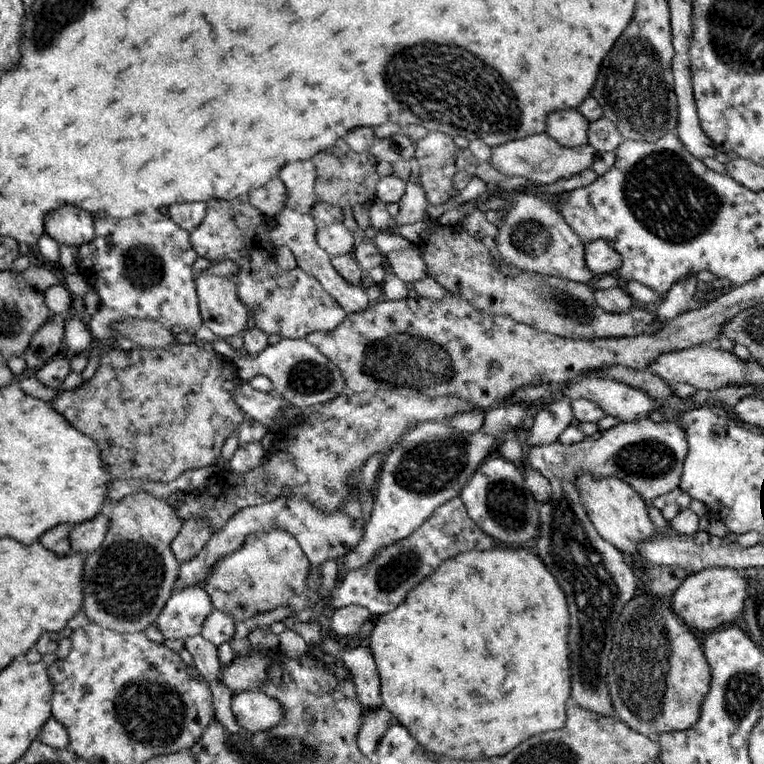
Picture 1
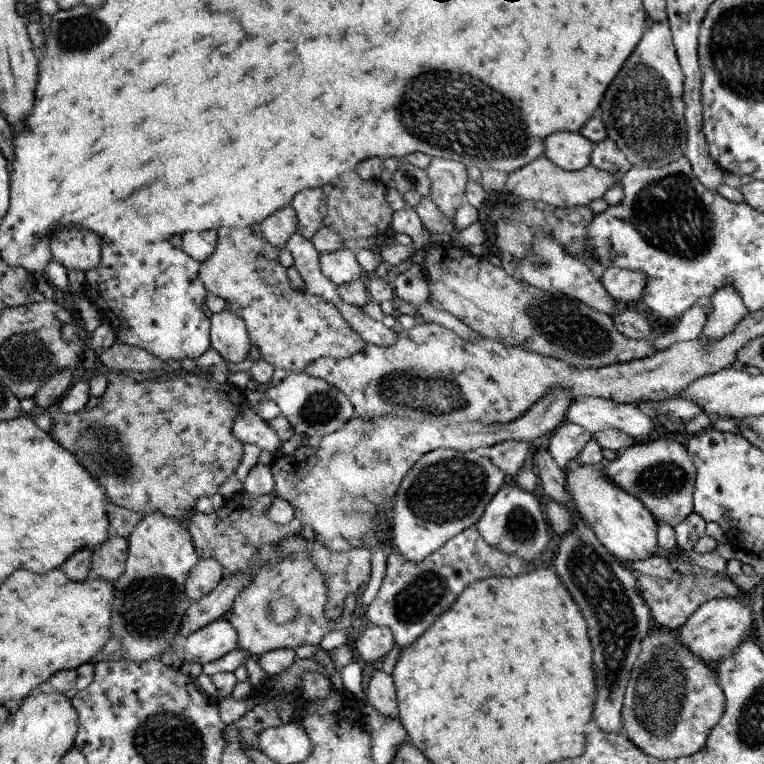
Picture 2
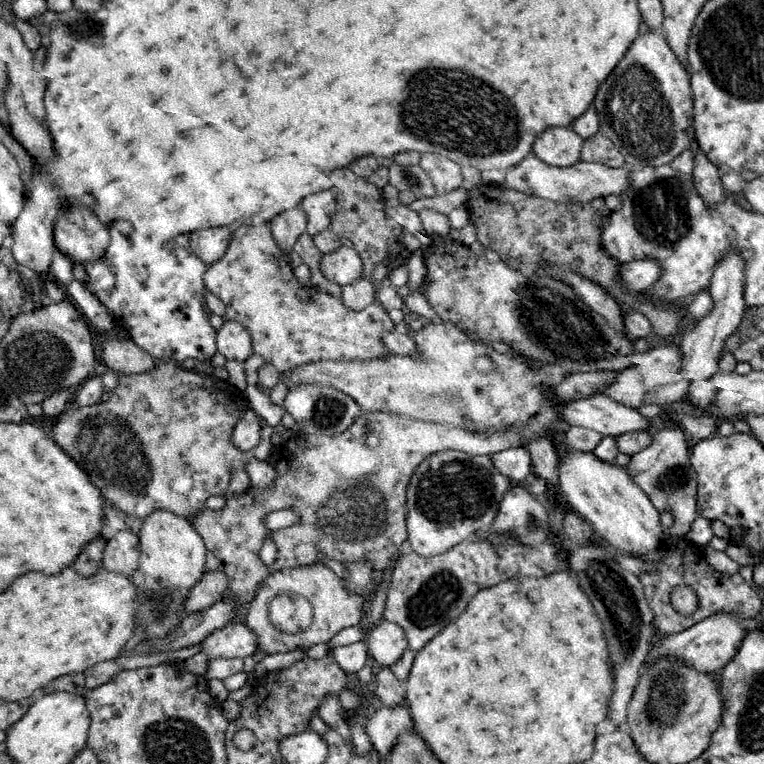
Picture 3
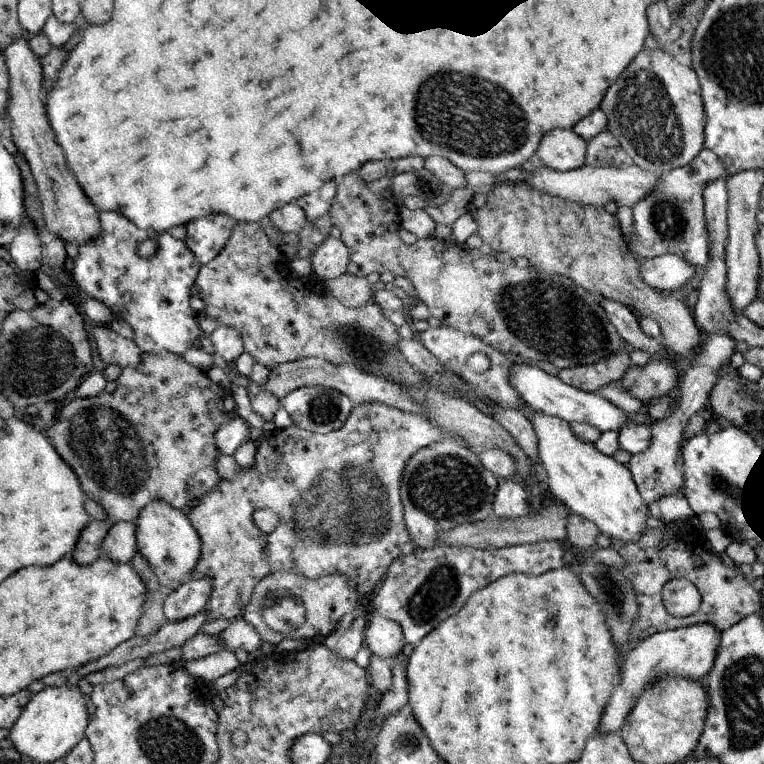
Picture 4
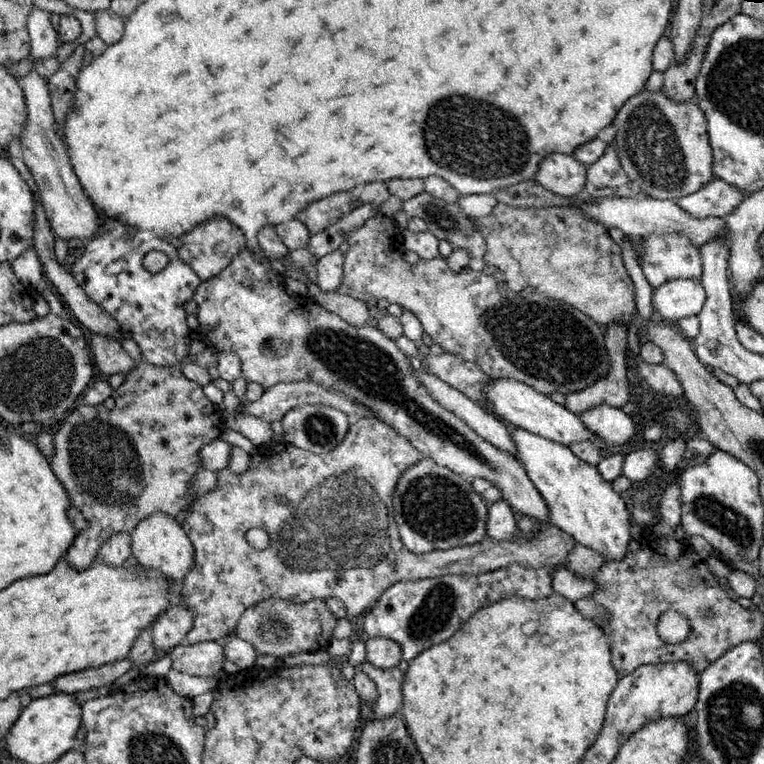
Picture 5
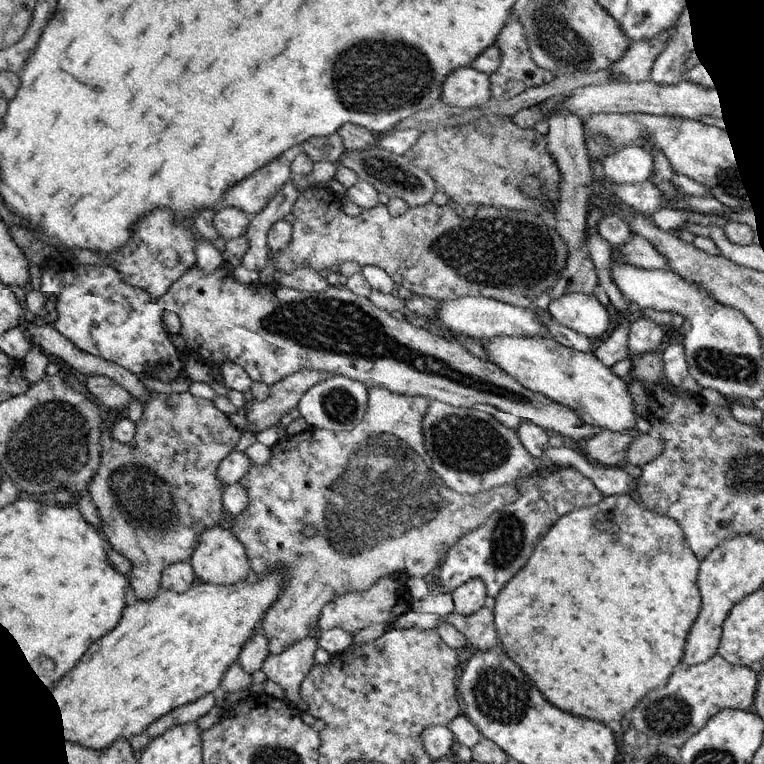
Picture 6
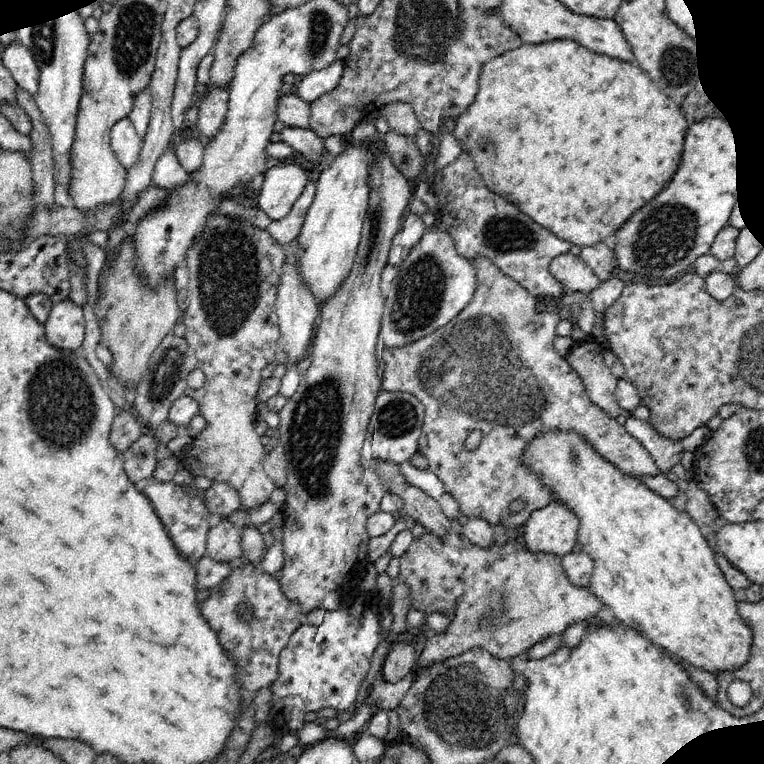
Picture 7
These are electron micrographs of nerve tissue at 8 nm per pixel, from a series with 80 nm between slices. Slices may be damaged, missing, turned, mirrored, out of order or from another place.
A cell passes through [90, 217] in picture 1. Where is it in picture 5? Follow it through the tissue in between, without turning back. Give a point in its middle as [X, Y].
[69, 213]

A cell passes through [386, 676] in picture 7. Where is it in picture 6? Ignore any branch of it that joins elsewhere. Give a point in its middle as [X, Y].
[117, 399]

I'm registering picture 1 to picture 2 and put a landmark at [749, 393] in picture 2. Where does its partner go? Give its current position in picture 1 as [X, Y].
[737, 370]

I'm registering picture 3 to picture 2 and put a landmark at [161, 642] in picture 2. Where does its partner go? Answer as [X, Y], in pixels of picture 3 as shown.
[168, 645]

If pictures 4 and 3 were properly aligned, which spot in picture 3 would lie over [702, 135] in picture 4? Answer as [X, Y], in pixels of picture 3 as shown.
[695, 132]

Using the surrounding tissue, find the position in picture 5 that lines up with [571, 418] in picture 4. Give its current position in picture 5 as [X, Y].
[567, 444]

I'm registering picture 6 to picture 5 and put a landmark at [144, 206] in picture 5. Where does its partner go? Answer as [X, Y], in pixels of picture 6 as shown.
[83, 241]

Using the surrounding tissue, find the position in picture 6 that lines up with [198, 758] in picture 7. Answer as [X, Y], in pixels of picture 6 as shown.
[17, 179]

